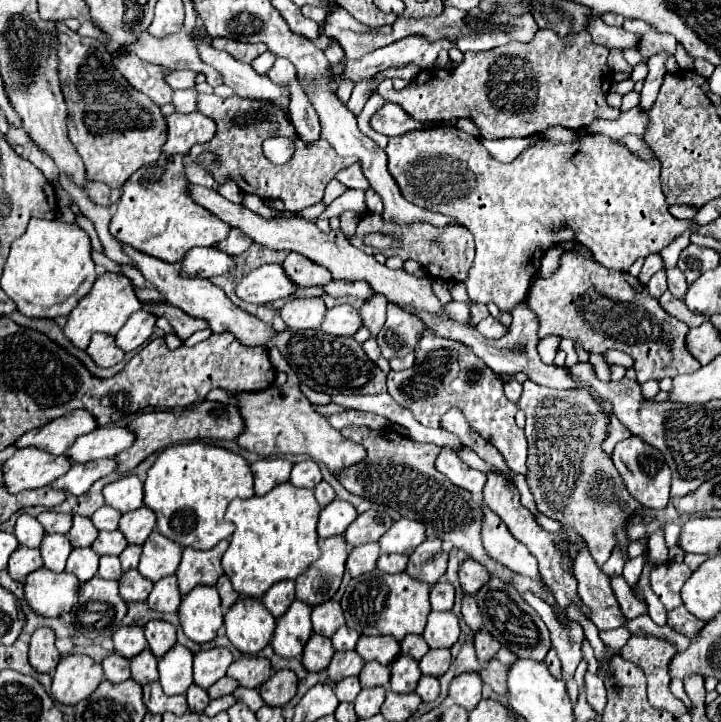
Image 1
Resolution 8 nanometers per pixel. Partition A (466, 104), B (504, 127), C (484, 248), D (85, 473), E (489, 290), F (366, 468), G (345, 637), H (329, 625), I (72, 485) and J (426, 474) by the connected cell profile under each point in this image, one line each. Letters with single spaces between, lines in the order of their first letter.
A B
C E
D I
F J
G
H

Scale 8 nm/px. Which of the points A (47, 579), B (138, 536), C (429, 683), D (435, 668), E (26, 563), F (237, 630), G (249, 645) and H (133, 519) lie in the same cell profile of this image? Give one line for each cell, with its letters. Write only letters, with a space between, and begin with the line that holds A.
A
B H
C
D
E
F G

